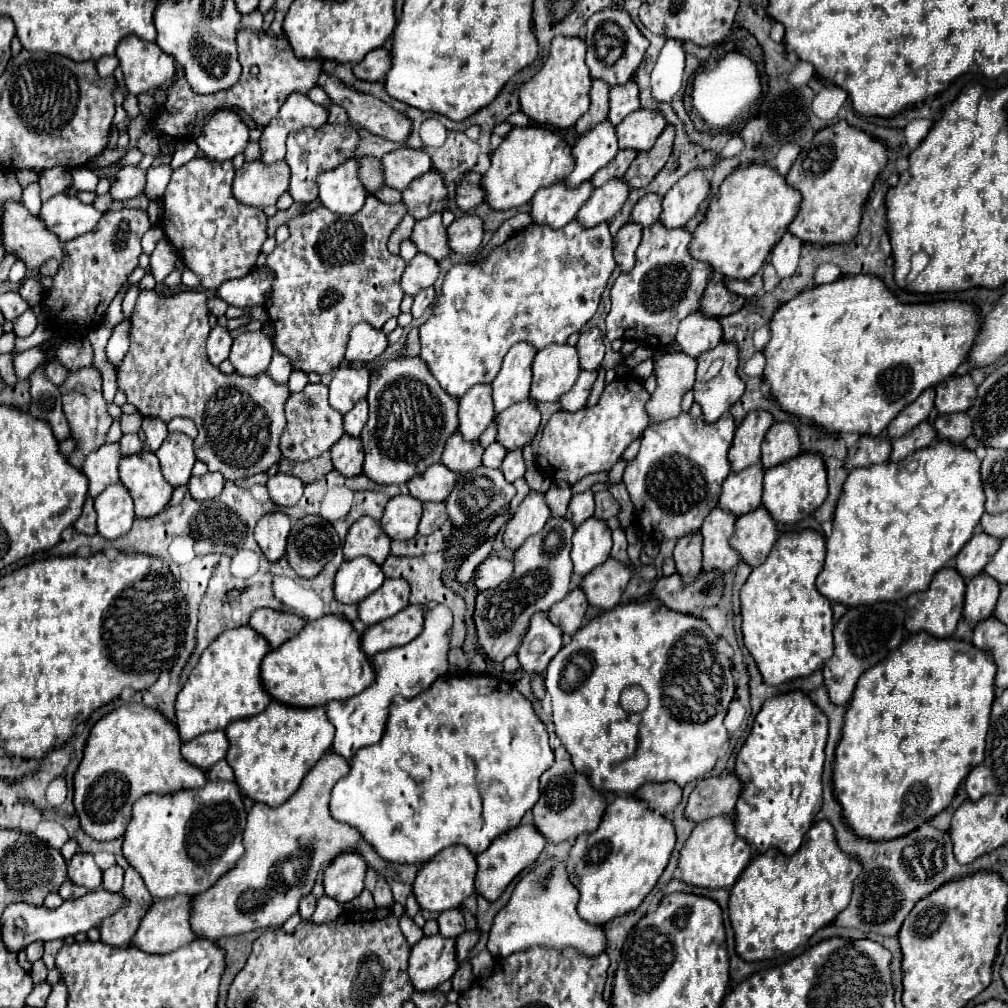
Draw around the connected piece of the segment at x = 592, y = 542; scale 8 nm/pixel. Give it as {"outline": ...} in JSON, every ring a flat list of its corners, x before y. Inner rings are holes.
{"outline":[[590,517,582,527,576,529,572,537,572,563,574,573,584,577,594,567,602,565,612,549,610,529,604,521]]}

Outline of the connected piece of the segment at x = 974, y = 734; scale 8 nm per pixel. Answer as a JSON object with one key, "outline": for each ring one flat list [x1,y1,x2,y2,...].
{"outline":[[920,631,918,635,912,635,906,639,896,651,892,651,882,663,870,667,870,671,864,671,862,677,858,679,858,687,852,695,850,707,844,715,844,729,842,729,842,739,836,747,836,761,834,761,834,771,832,771,832,783,834,783,834,797,842,805,842,815,848,823,848,827,860,837,868,841,890,841,902,835,908,835,914,831,918,825,930,821,934,815,944,811,950,801,956,795,956,789,960,783,966,779,966,775,984,759,984,743,986,743,986,733,988,733,988,719,990,719,990,709,994,701,994,675,996,667,990,659,990,655,982,655,974,645,968,645,958,639,936,639,932,635,926,635,926,631]]}

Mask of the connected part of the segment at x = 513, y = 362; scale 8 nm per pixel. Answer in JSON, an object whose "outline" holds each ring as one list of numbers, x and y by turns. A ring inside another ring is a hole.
{"outline":[[516,343,506,353,500,373,490,383,496,413,508,409,514,403,520,403,522,399,528,399,534,355,536,351,534,347,528,347,528,343]]}

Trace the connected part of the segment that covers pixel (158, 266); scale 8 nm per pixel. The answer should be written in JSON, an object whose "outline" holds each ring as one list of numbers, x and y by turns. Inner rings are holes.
{"outline":[[166,237,162,241,158,241,154,253,150,255,150,273,154,275,154,279,158,283,164,283,164,279,172,273,176,259,178,257,176,257,174,245]]}

